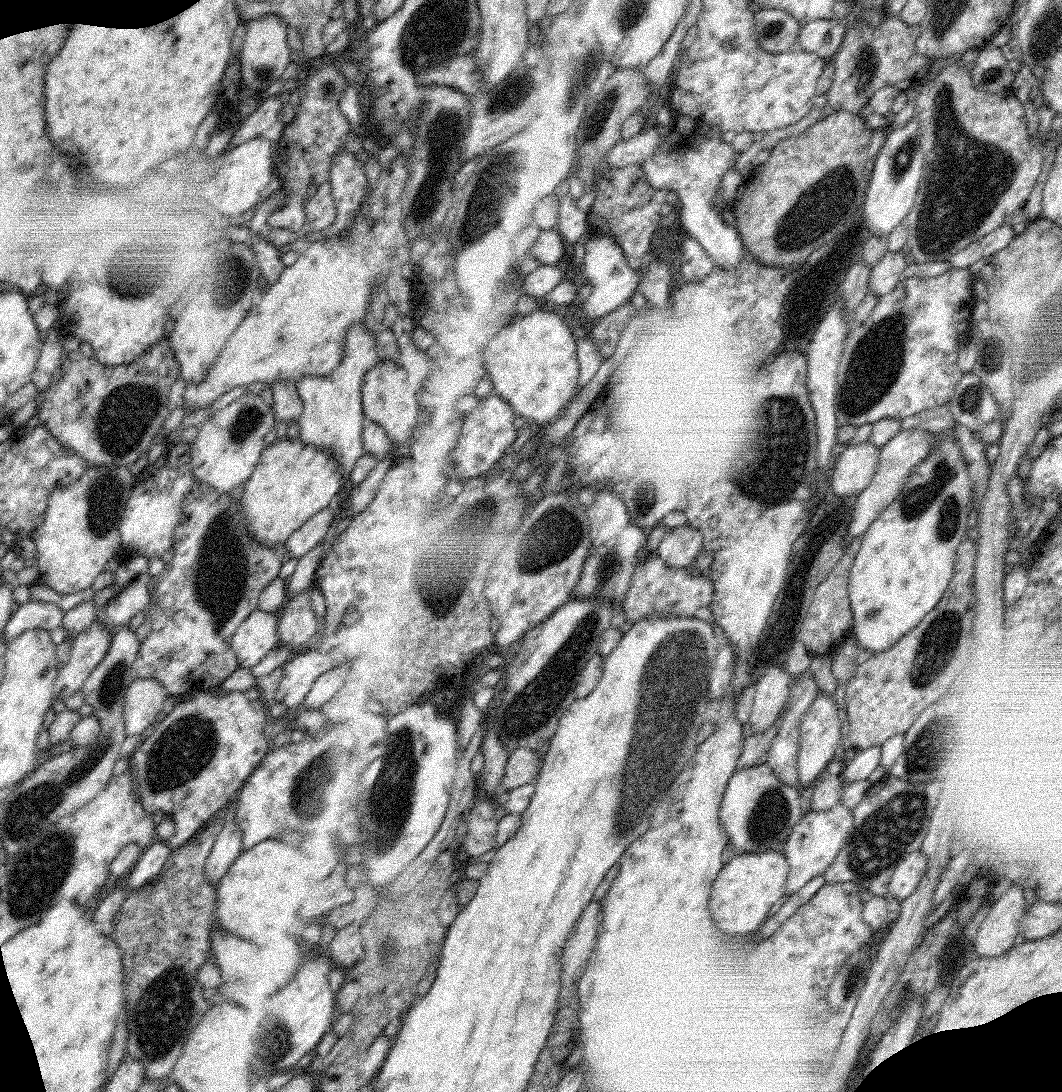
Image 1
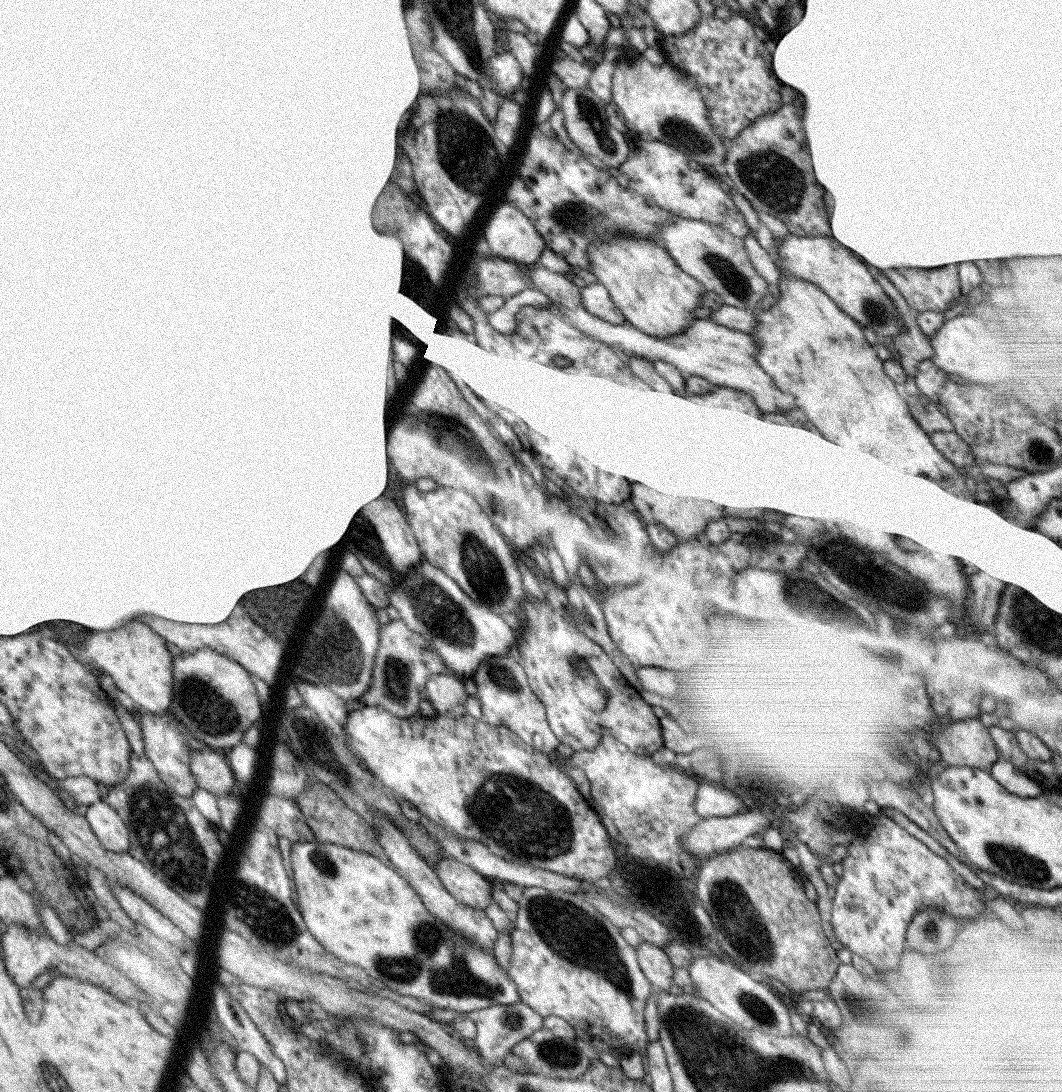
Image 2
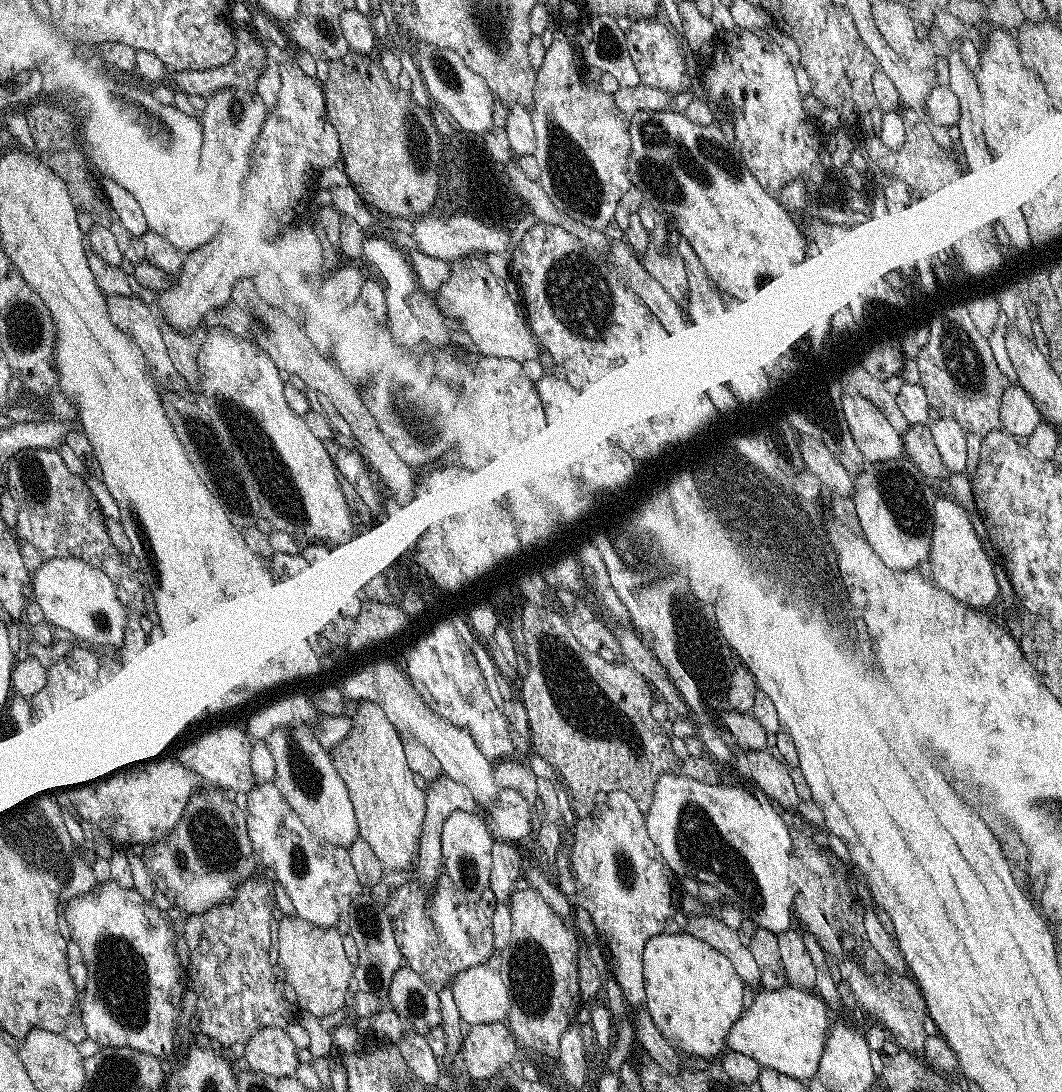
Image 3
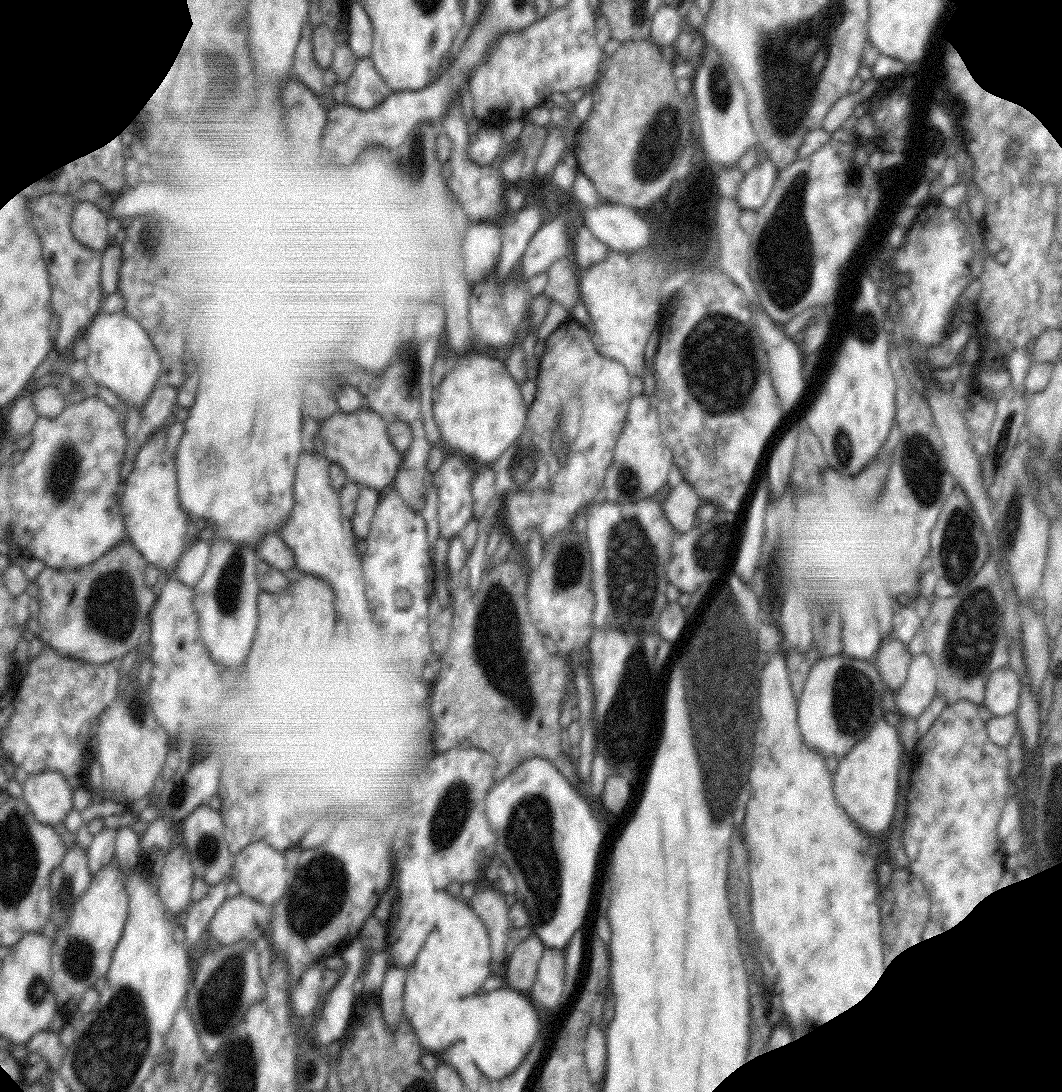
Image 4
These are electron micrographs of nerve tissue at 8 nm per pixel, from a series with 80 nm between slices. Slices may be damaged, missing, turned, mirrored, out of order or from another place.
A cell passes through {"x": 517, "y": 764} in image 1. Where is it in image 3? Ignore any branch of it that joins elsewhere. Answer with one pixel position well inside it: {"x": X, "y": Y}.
{"x": 741, "y": 692}

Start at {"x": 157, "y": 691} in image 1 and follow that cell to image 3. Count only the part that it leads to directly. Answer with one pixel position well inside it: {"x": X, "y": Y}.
{"x": 478, "y": 992}

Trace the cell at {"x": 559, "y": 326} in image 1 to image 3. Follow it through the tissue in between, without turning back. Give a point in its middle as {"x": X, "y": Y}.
{"x": 471, "y": 545}

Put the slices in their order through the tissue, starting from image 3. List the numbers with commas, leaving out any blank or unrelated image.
3, 4, 2, 1

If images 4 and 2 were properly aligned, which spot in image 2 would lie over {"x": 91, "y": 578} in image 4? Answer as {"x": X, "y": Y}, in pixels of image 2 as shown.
{"x": 806, "y": 183}

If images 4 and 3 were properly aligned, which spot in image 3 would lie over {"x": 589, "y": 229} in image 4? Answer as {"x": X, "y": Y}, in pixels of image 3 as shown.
{"x": 405, "y": 249}

